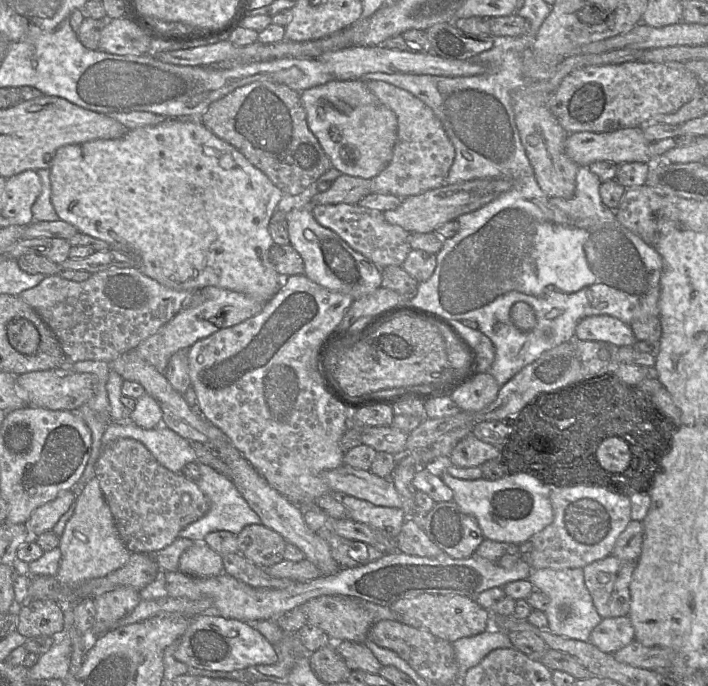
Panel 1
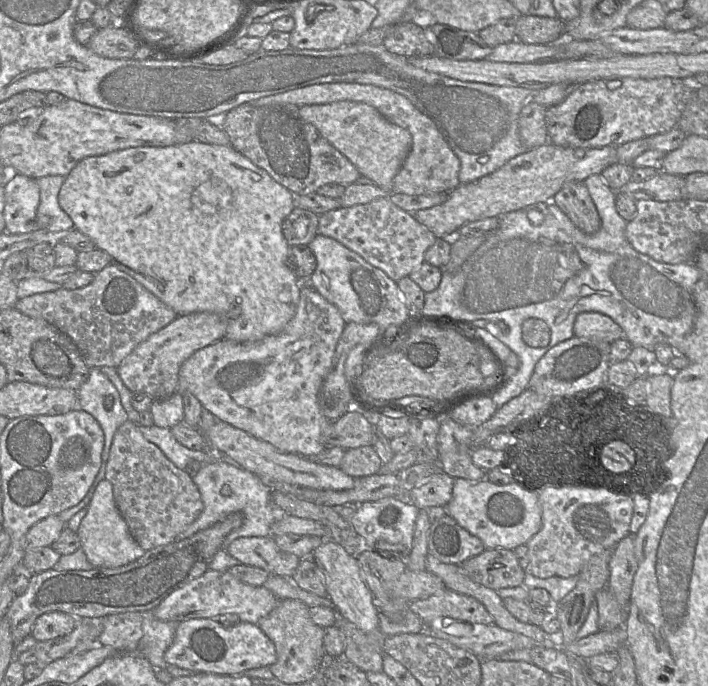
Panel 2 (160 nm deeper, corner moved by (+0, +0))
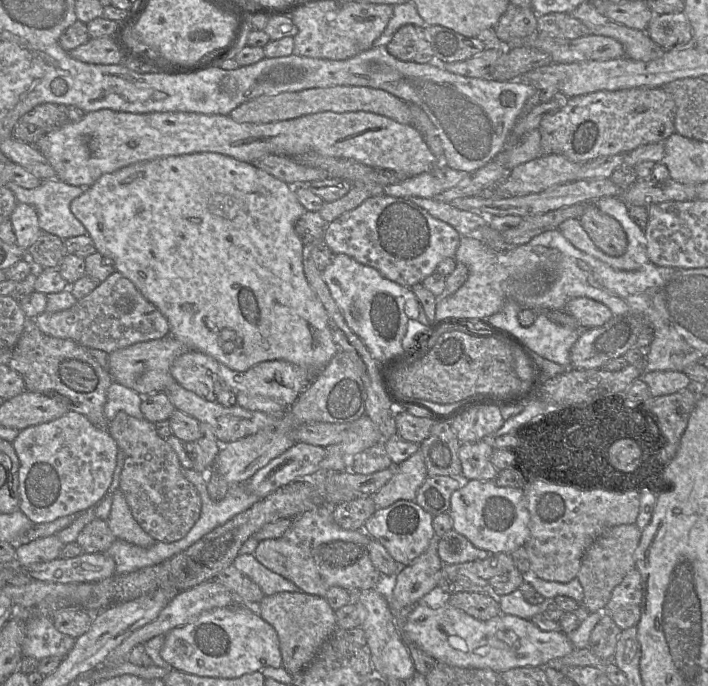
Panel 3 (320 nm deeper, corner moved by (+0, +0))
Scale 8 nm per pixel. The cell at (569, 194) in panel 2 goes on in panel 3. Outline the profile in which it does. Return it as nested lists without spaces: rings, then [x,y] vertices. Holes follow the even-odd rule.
[[[589,203],[579,218],[583,230],[595,245],[605,254],[613,257],[621,256],[627,248],[627,235],[621,224],[606,213],[603,213],[595,203]]]

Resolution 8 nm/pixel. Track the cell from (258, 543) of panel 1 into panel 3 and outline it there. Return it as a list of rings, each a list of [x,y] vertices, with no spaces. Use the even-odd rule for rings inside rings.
[[[372,496],[359,497],[331,507],[333,521],[346,530],[363,530],[365,521],[376,511]]]

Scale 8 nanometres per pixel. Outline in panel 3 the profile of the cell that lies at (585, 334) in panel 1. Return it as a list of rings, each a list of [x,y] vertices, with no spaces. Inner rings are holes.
[[[587,297],[571,299],[564,310],[576,319],[582,330],[602,327],[614,317],[605,304]]]

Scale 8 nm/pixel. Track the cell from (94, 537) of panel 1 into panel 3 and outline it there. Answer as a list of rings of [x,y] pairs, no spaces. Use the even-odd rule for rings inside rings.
[[[119,489],[113,493],[111,510],[106,522],[117,540],[140,547],[149,547],[155,542],[136,522]]]

